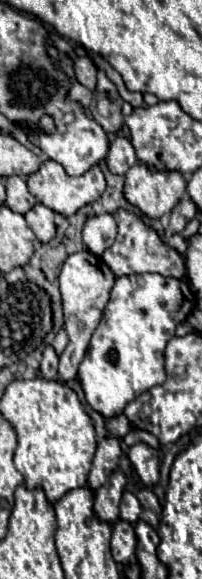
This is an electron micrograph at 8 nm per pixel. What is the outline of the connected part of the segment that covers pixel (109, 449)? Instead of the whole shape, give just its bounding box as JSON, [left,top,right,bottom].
[89,436,121,490]

